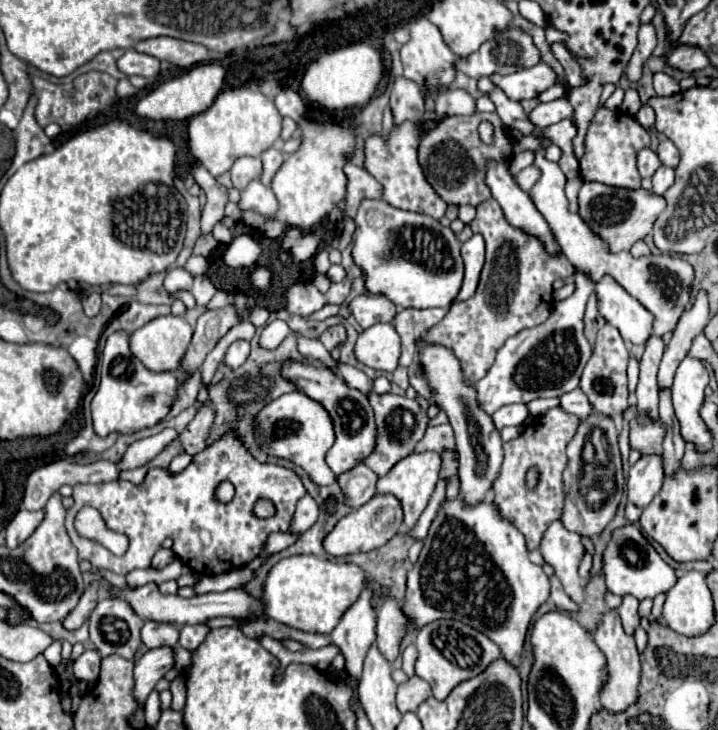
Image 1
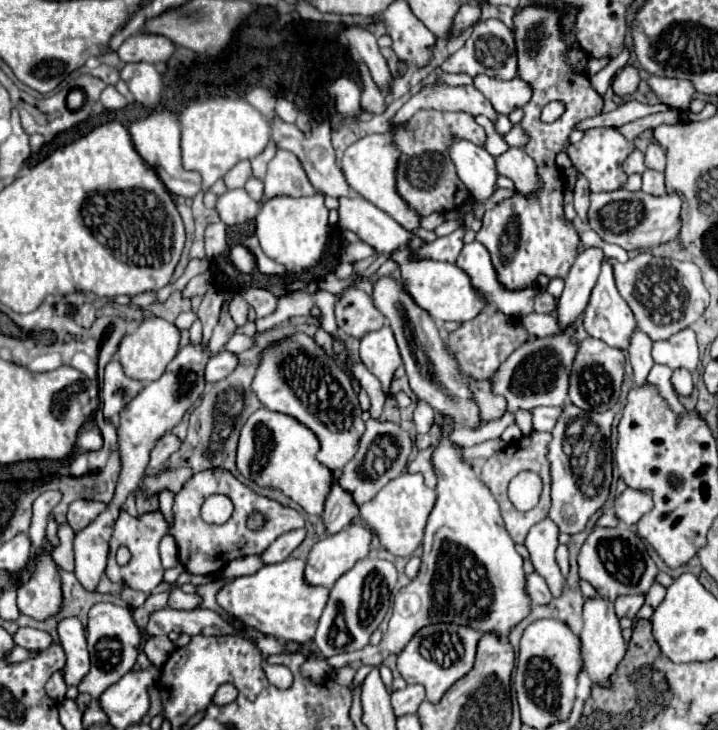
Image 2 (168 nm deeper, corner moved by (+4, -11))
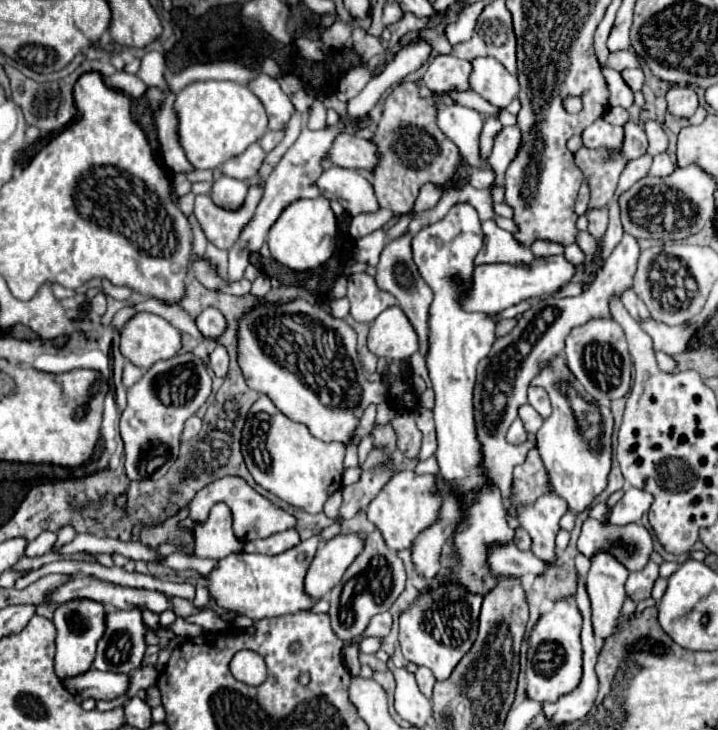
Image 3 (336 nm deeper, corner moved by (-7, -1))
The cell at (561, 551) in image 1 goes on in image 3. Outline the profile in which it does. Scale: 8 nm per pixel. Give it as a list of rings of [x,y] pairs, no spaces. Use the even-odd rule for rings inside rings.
[[[555,493],[539,497],[531,507],[519,509],[519,523],[533,539],[533,555],[545,565],[555,563],[555,537],[559,533],[559,521],[567,513],[567,503]]]

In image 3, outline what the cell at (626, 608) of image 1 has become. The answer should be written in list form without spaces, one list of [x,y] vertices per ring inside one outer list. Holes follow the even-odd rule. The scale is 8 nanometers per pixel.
[[[649,561],[645,569],[629,573],[629,579],[625,583],[625,593],[629,599],[633,599],[635,603],[649,599],[651,597],[651,589],[655,585],[655,581],[659,579],[659,565]]]

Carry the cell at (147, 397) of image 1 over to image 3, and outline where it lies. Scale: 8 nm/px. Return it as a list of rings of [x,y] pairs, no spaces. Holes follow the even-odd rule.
[[[127,361],[125,363],[125,369],[123,369],[123,385],[129,389],[135,381],[139,381],[139,377],[143,377],[143,369],[139,369],[137,365],[131,365]]]

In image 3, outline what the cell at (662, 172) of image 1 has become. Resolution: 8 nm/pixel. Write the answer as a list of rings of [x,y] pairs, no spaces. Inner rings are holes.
[[[661,153],[661,155],[657,155],[657,157],[653,159],[653,165],[651,165],[649,175],[651,175],[651,177],[667,177],[667,175],[671,175],[673,171],[675,171],[673,161],[669,159],[667,153]]]

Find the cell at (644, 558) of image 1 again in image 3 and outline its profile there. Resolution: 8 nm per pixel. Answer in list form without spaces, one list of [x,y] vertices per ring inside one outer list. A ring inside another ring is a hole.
[[[597,519],[583,523],[577,549],[591,559],[591,553],[607,549],[617,561],[623,561],[627,571],[639,571],[651,561],[653,537],[641,523],[631,525],[603,525]]]

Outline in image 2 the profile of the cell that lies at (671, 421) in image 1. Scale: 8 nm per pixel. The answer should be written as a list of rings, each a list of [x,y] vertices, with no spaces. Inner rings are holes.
[[[654,365],[652,371],[650,371],[650,375],[648,375],[648,381],[654,383],[660,389],[660,393],[664,395],[664,399],[668,399],[668,405],[674,411],[684,411],[684,405],[680,403],[678,395],[672,389],[670,377],[672,377],[672,369],[670,367],[666,367],[666,365]]]

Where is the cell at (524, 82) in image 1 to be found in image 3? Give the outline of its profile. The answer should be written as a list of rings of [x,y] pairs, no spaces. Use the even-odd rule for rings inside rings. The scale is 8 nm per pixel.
[[[479,57],[473,61],[469,85],[497,107],[507,107],[519,95],[519,79],[507,73],[493,57]]]

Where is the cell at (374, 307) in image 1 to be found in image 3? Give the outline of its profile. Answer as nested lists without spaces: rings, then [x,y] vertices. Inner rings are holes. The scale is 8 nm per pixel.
[[[355,273],[349,277],[347,299],[351,301],[351,317],[359,323],[371,323],[381,311],[397,305],[395,297],[381,291],[369,273]]]

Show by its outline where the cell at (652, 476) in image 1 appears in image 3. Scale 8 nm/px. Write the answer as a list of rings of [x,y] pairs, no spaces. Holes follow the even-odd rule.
[[[631,487],[631,489],[625,491],[623,499],[613,507],[613,513],[611,513],[609,521],[615,523],[615,525],[635,523],[635,521],[639,521],[643,517],[643,513],[649,511],[651,501],[653,501],[651,493]]]

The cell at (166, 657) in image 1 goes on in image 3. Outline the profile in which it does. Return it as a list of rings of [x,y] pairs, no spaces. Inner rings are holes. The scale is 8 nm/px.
[[[89,669],[83,675],[65,679],[63,683],[65,683],[65,687],[71,693],[79,691],[79,695],[83,699],[93,697],[93,699],[113,701],[113,699],[117,699],[117,697],[121,697],[121,695],[127,693],[131,677],[125,675],[125,673],[103,673],[103,671]]]

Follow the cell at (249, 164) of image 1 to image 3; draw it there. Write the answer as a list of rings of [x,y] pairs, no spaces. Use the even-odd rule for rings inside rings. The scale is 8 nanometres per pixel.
[[[253,143],[245,153],[223,163],[221,171],[223,171],[223,175],[247,181],[249,177],[253,177],[259,171],[263,159],[265,159],[265,151],[259,147],[259,143]]]

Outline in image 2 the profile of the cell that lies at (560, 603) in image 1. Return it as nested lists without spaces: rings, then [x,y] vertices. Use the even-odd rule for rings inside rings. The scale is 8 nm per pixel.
[[[536,573],[526,575],[526,593],[532,599],[532,603],[536,603],[536,605],[544,605],[552,599],[552,593],[548,591],[548,585]]]

